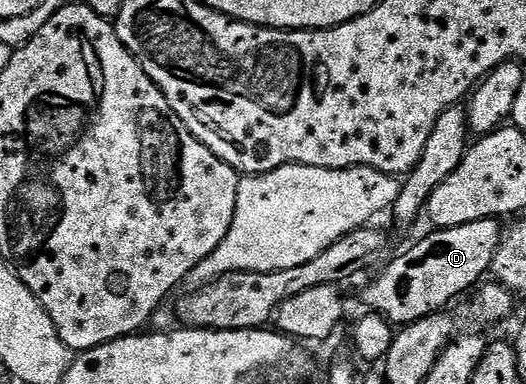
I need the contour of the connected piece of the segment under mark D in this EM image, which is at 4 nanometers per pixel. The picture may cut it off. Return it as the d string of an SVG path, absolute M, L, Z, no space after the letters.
M488 218L432 232L406 254L399 255L365 290L365 302L369 305L366 307L372 313L381 314L394 327L409 326L420 318L444 311L452 298L468 295L482 281L480 278L492 271L503 226L498 219Z

